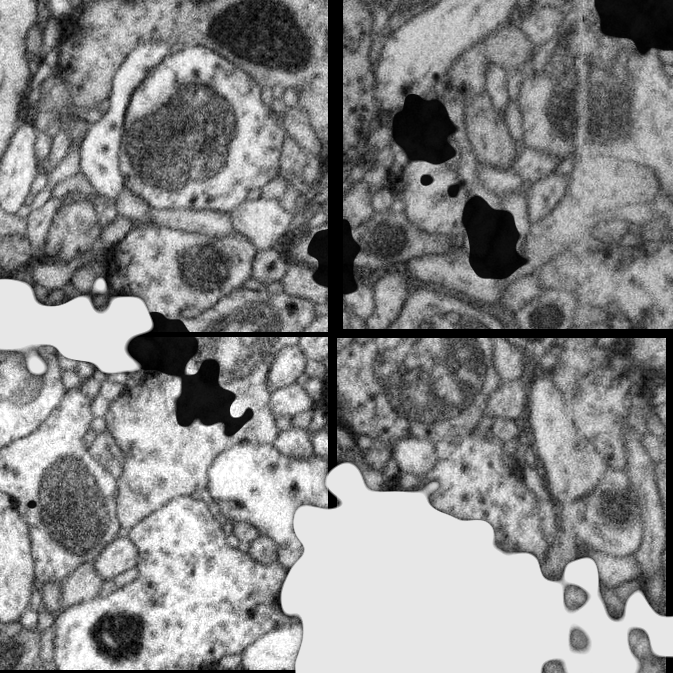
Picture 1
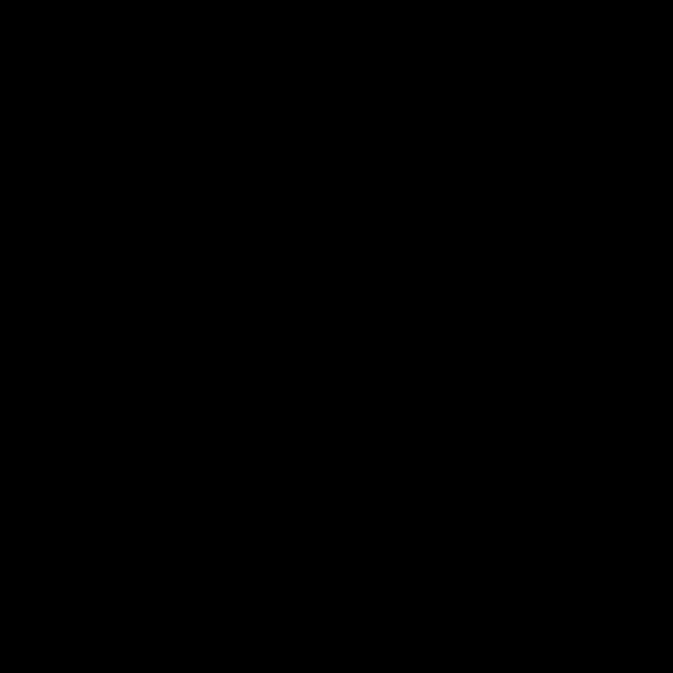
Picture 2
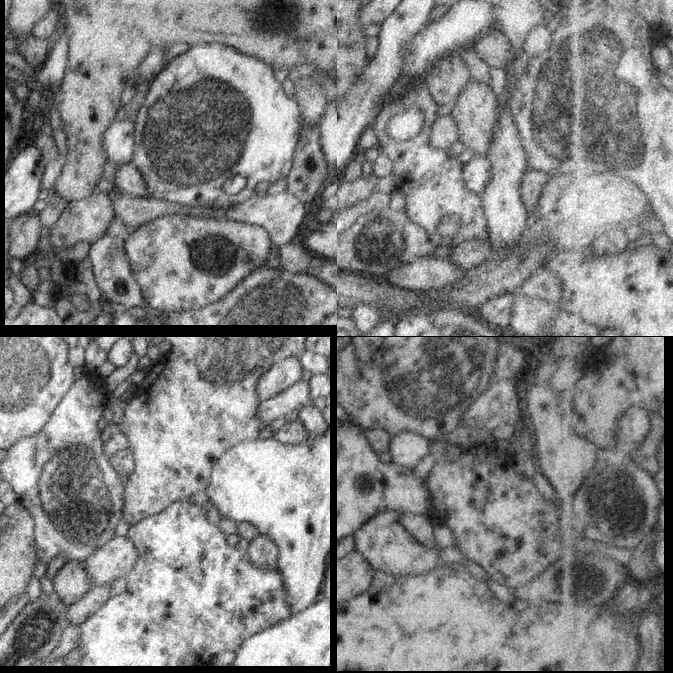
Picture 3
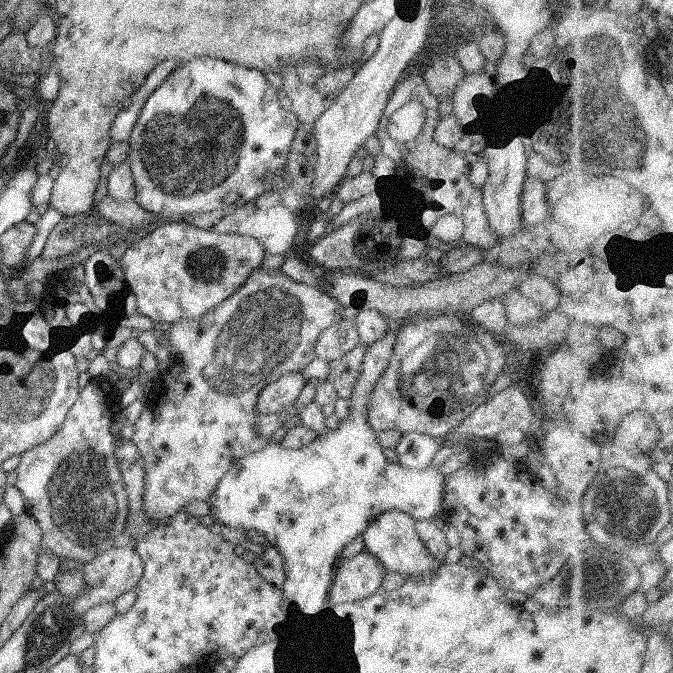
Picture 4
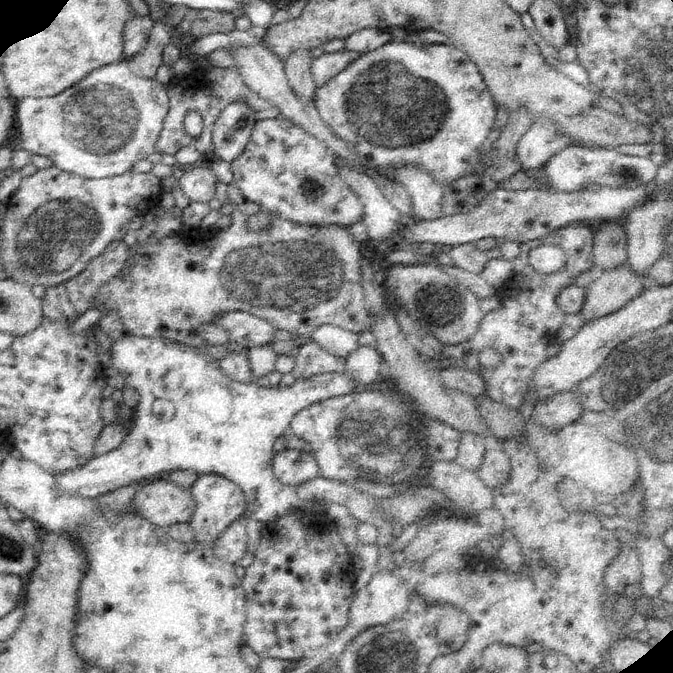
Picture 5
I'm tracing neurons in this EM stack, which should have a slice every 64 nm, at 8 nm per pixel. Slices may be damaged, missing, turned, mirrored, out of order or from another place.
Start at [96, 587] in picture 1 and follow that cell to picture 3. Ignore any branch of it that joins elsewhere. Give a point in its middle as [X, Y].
[72, 583]

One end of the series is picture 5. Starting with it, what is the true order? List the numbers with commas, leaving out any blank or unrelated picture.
5, 4, 3, 1

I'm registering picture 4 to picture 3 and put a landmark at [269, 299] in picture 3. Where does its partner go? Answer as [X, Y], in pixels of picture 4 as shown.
[264, 311]

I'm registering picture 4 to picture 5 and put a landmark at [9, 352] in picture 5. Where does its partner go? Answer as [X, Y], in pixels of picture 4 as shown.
[145, 603]

